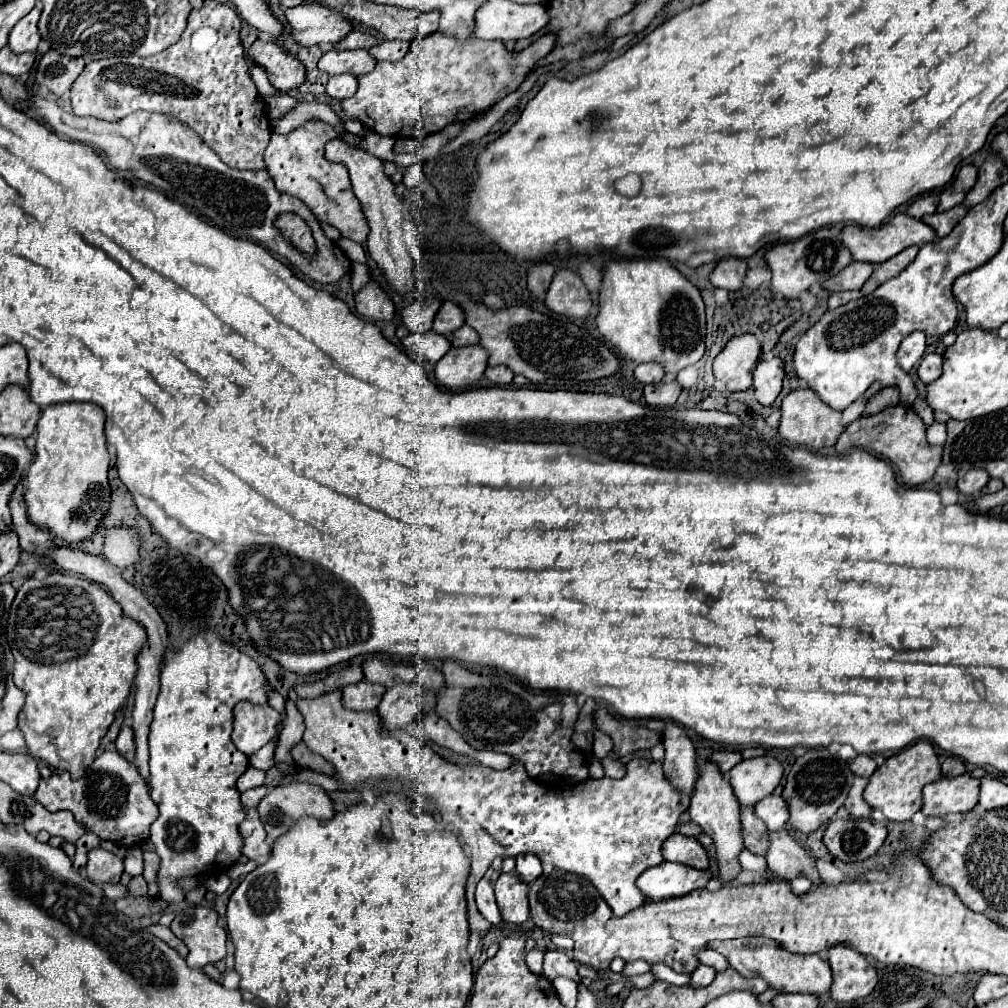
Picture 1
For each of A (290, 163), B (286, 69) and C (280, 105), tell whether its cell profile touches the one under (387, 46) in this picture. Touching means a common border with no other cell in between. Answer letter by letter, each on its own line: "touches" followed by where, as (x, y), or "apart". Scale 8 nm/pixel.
A: apart
B: apart
C: apart

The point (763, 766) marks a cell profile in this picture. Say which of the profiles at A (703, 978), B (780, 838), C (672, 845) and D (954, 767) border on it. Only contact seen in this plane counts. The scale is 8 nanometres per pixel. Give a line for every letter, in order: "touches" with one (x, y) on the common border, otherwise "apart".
A: apart
B: apart
C: apart
D: apart

